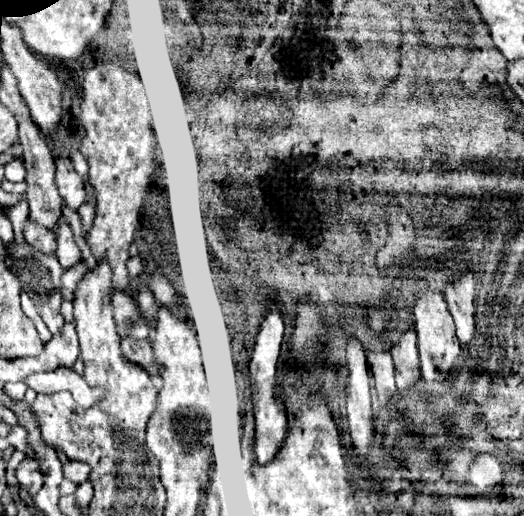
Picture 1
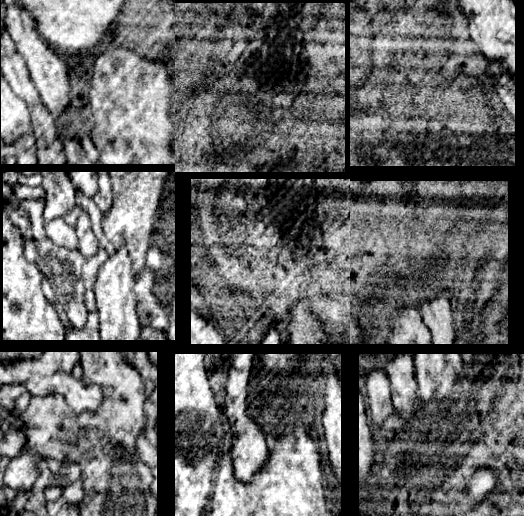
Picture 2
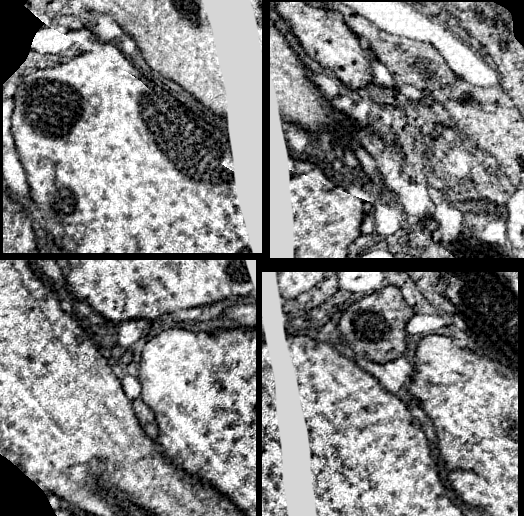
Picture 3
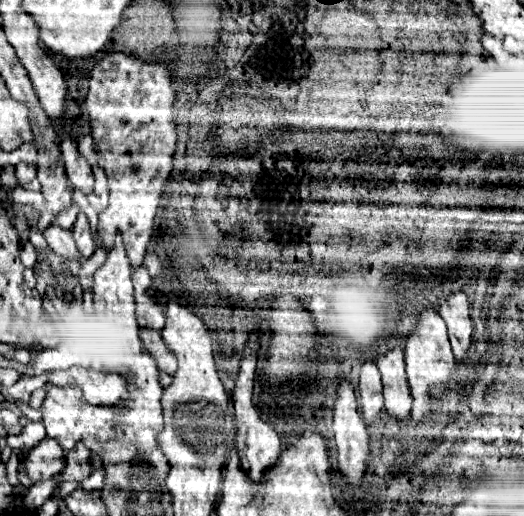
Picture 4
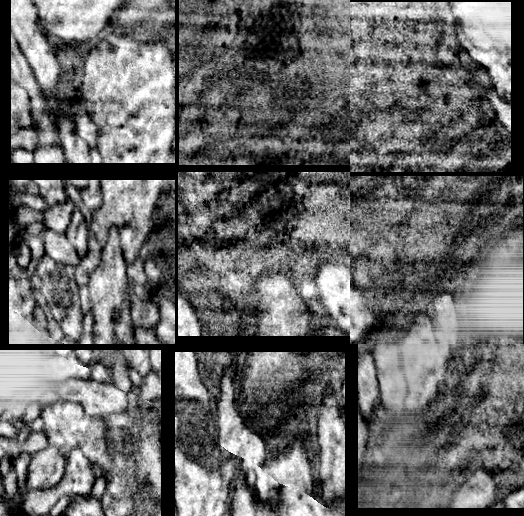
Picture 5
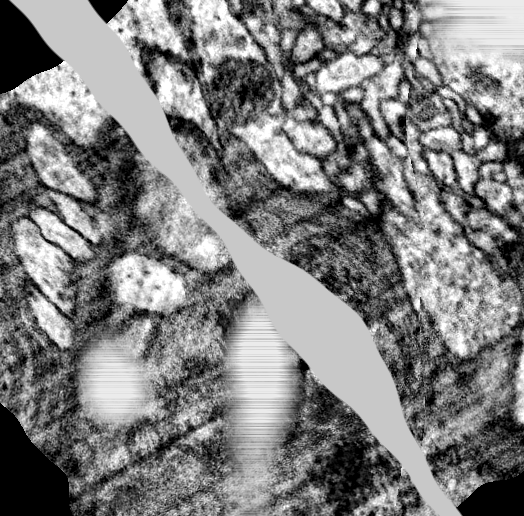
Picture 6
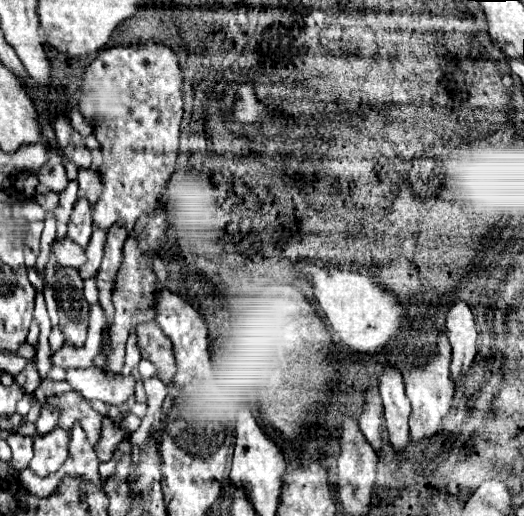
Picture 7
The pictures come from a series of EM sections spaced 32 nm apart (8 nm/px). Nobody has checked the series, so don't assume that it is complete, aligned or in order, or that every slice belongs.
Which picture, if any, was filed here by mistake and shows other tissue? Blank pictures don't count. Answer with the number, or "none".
3

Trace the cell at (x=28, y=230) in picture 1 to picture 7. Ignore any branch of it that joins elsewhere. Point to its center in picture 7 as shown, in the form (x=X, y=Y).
(x=69, y=255)

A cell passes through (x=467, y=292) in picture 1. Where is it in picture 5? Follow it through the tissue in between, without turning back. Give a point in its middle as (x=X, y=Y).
(x=441, y=311)

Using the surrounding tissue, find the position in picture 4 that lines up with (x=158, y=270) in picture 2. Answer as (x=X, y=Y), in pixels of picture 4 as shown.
(x=155, y=274)

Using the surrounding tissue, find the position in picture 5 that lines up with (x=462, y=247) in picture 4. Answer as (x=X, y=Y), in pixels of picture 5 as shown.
(x=448, y=244)

